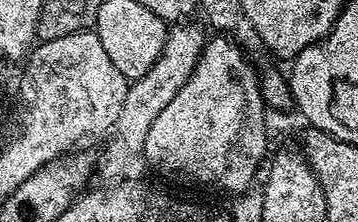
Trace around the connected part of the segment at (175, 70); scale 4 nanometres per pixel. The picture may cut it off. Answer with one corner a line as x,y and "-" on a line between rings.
174,23
165,33
165,45
155,66
151,66
151,70
147,70
143,78
130,83
127,98
123,102
123,110
119,110
119,118
111,129
113,140
105,152
105,165
102,168
100,165
100,175
102,172
105,176
120,177
122,175
120,172
136,156
140,157
144,153
147,130
151,130
151,122
155,122
155,118
159,118
159,114
167,107
167,102
171,102
171,98
179,94
179,86
183,86
187,78
191,78
207,39
206,29
200,23
199,25
193,23

